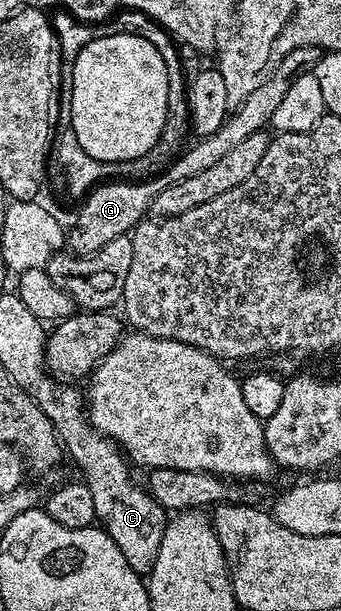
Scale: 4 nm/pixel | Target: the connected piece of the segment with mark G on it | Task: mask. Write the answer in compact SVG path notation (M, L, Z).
M314 45L296 47L296 51L288 51L288 55L284 55L280 64L266 76L264 83L260 83L260 87L256 87L256 91L252 91L252 95L248 95L244 103L240 103L227 116L220 131L195 140L182 156L177 157L170 164L168 176L163 175L141 181L111 181L89 190L81 202L82 210L79 211L74 226L69 226L68 229L69 252L77 253L80 257L87 257L100 251L104 243L112 243L112 239L127 236L150 213L150 204L153 203L159 191L168 188L172 182L183 181L192 175L200 175L200 171L213 167L219 159L224 159L224 155L228 155L228 151L233 151L239 143L244 143L248 135L263 132L270 125L272 115L276 115L278 104L284 99L288 87L292 87L292 83L296 83L300 75L312 73L322 54L323 50Z

